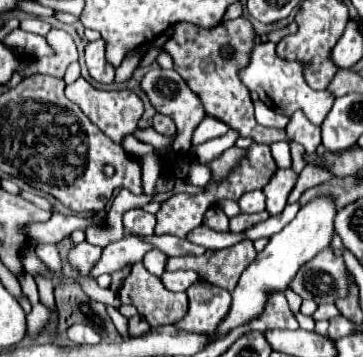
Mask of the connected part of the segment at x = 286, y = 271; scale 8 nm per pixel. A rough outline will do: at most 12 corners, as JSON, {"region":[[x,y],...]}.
{"region":[[315,198],[243,270],[215,340],[259,318],[335,234]]}

